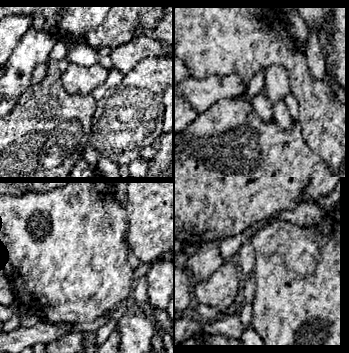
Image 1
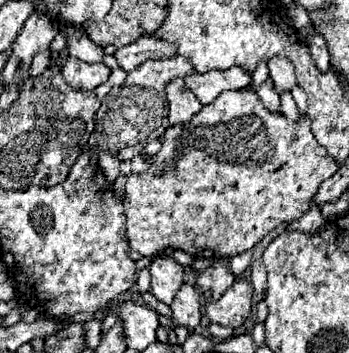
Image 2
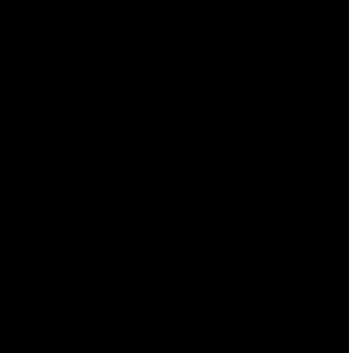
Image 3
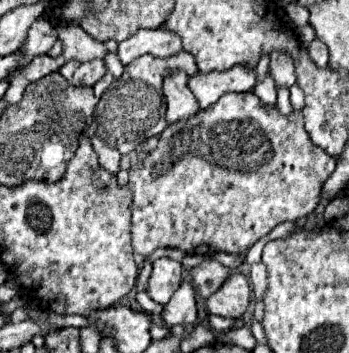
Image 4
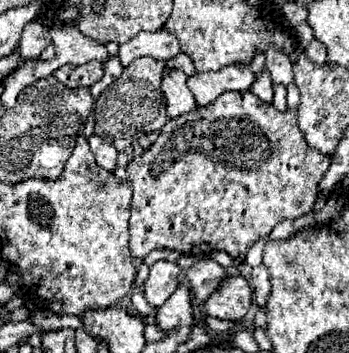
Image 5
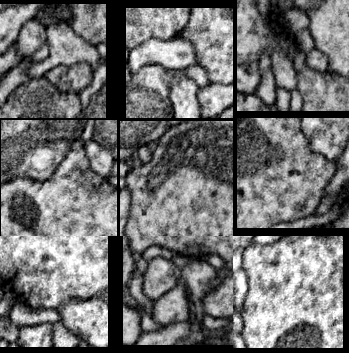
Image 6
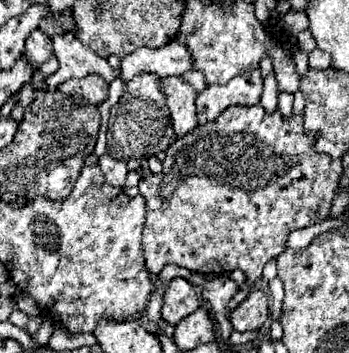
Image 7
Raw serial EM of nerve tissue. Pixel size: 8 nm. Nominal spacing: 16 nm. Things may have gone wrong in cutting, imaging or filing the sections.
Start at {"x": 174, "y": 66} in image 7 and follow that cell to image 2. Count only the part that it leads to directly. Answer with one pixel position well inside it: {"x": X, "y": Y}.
{"x": 131, "y": 57}

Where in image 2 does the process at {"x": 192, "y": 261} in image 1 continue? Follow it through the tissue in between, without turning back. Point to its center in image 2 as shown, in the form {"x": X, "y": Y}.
{"x": 217, "y": 279}

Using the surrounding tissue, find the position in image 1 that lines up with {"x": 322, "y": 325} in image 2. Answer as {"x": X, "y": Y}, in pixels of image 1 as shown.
{"x": 308, "y": 314}

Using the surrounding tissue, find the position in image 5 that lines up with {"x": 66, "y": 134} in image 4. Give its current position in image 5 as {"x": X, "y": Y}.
{"x": 63, "y": 136}

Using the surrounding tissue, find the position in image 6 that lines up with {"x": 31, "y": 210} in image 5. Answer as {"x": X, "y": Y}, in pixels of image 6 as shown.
{"x": 15, "y": 211}

